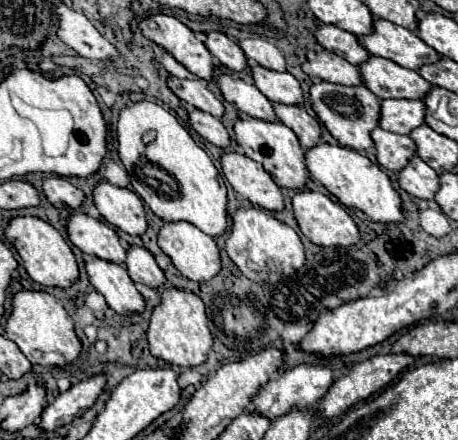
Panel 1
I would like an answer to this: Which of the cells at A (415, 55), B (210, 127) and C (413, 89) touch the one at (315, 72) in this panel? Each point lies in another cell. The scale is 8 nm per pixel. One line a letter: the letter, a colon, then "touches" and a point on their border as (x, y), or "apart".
A: apart
B: apart
C: touches (360, 74)

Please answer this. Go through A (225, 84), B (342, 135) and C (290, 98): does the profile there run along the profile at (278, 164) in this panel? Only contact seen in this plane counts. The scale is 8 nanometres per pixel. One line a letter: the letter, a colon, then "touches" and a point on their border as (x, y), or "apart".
A: touches (259, 118)
B: apart
C: apart

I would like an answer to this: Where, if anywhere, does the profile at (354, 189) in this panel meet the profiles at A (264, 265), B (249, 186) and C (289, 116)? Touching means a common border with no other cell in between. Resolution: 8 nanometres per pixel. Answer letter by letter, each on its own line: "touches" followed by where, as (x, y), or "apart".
A: apart
B: apart
C: touches (312, 146)

